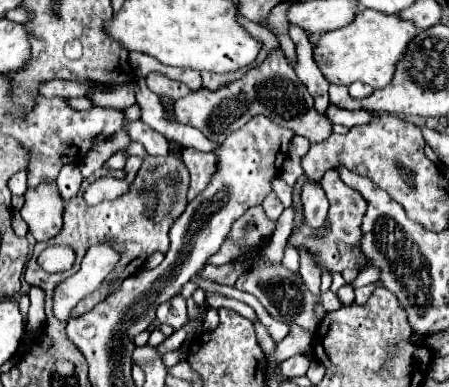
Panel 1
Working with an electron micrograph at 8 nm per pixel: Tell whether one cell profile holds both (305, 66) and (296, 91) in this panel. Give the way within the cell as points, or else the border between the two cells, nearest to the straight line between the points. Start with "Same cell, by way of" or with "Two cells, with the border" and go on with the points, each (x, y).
Two cells, with the border (294, 66), (298, 78), (306, 85), (308, 92), (312, 95), (312, 98), (314, 99), (314, 108), (320, 114), (325, 114)

